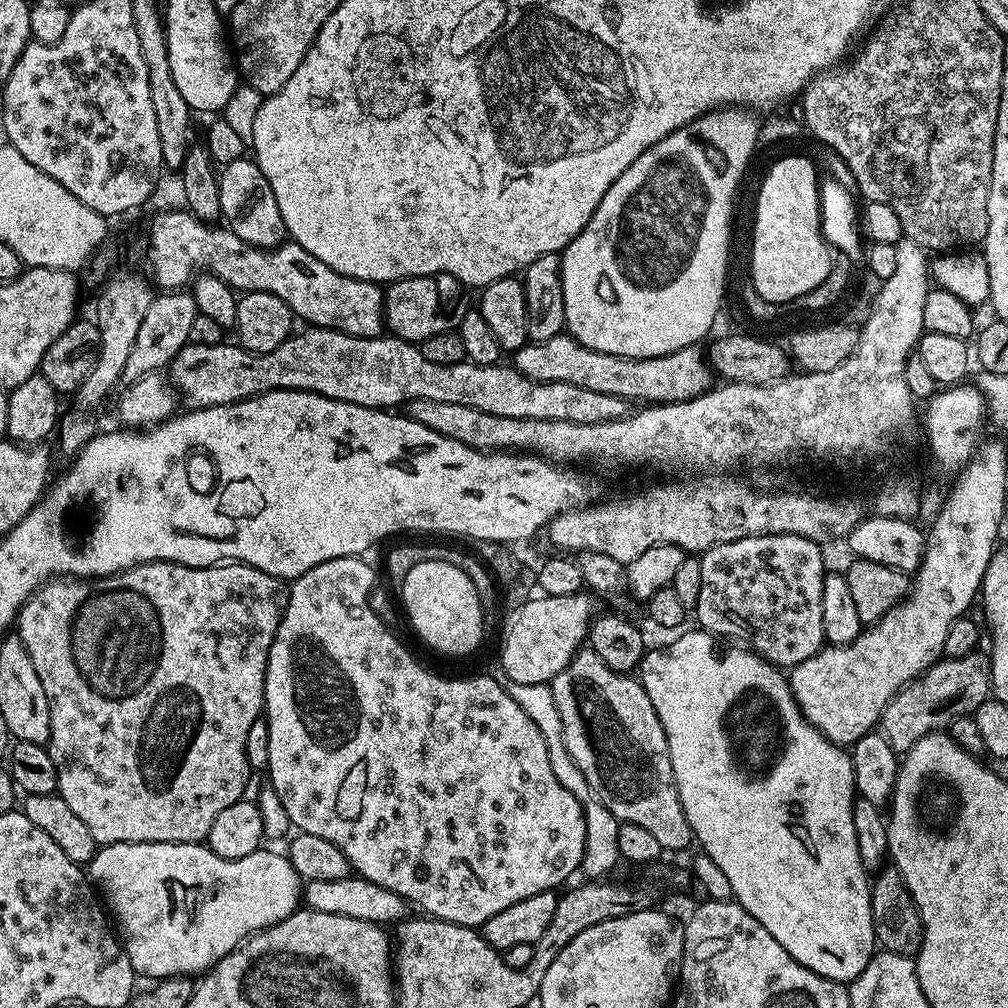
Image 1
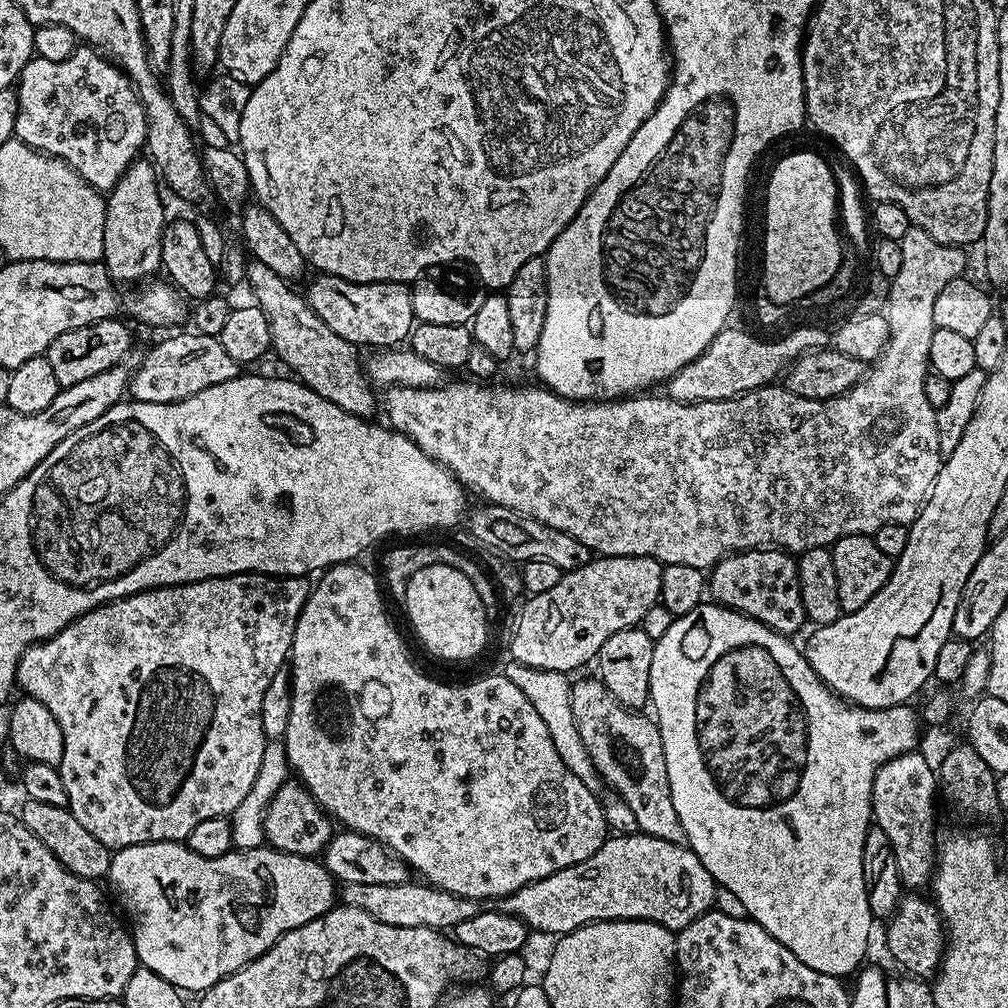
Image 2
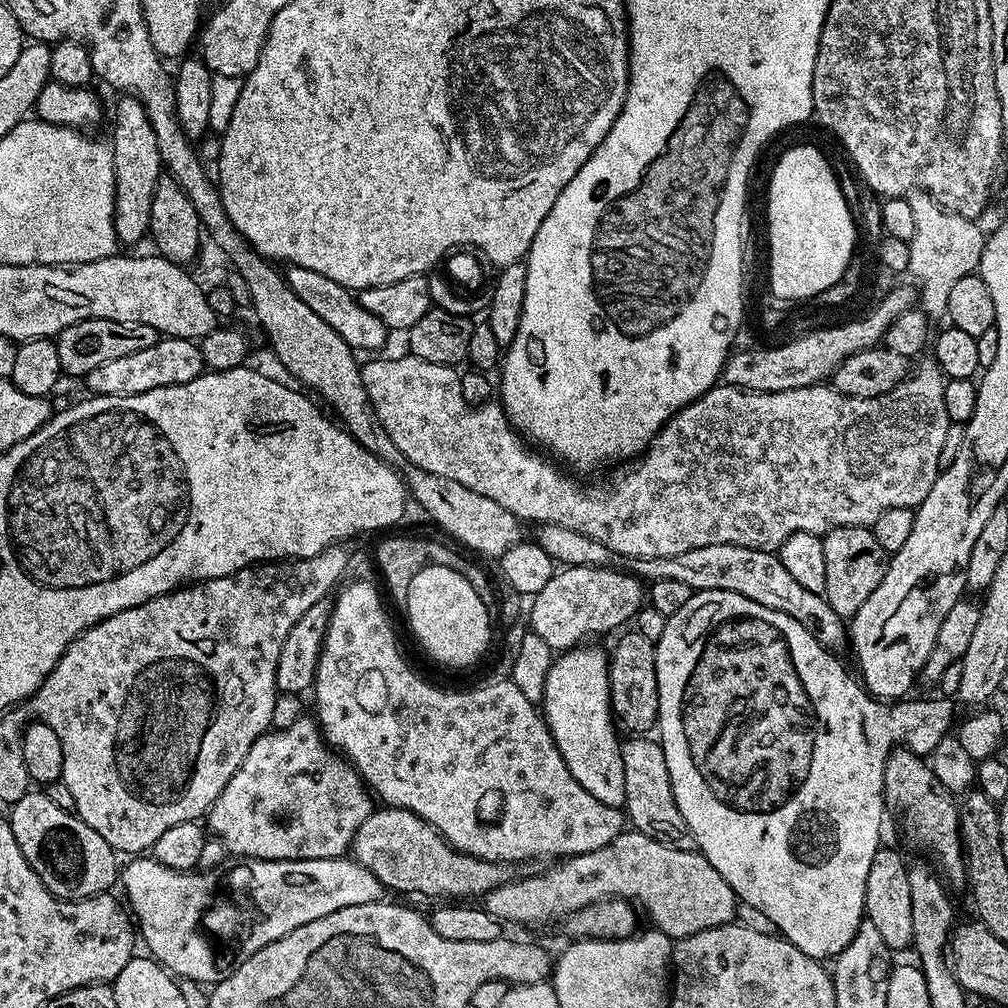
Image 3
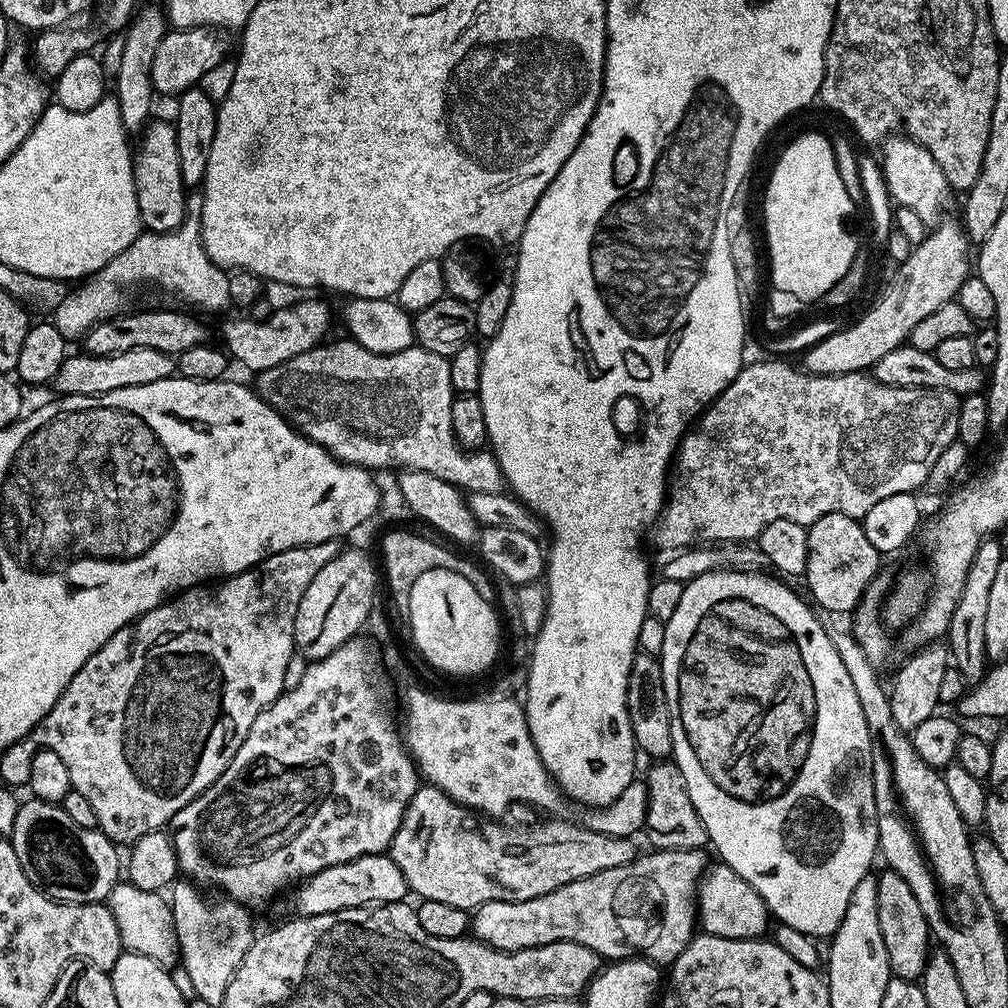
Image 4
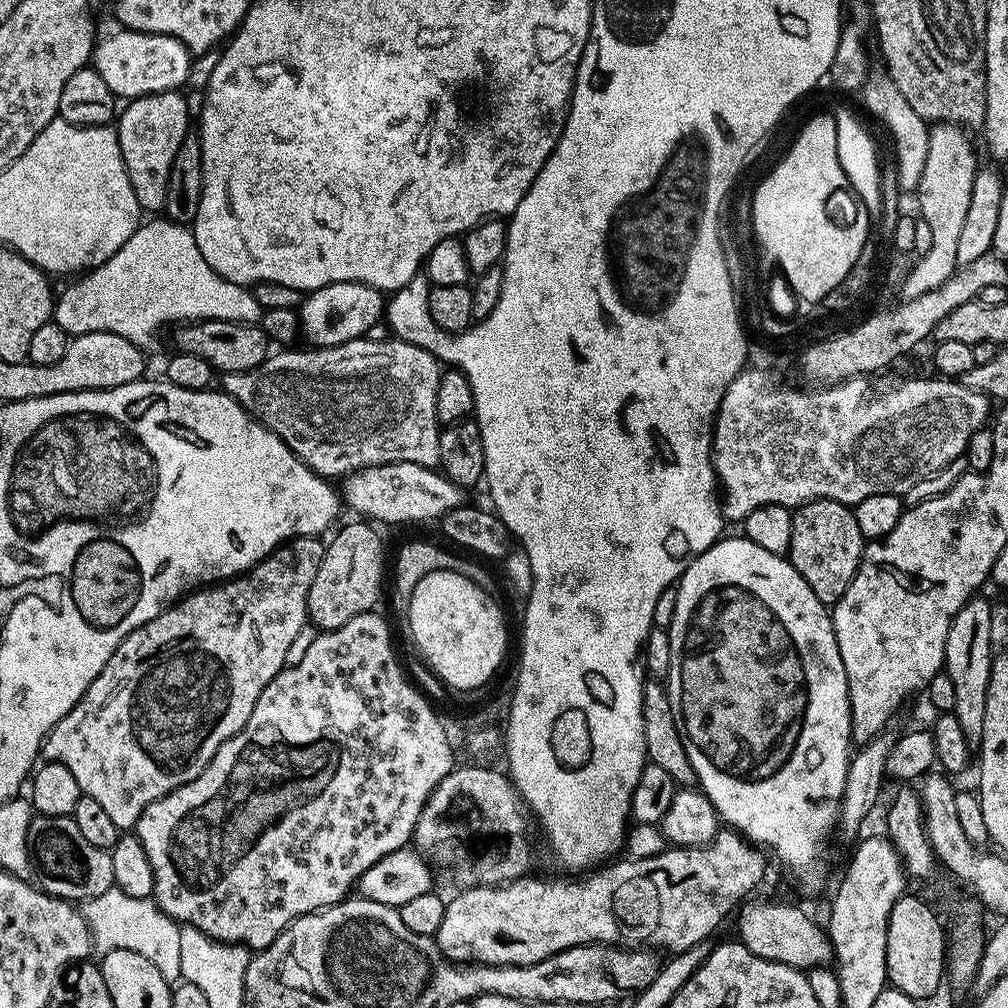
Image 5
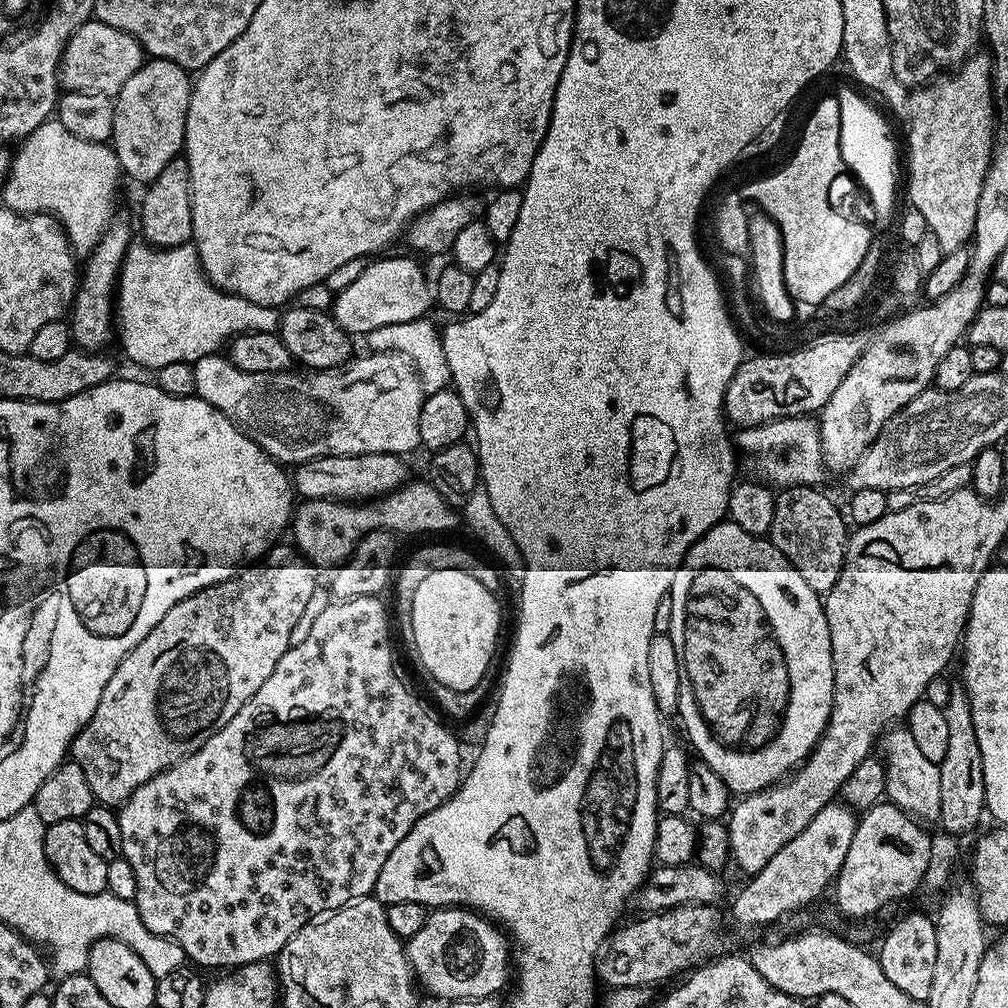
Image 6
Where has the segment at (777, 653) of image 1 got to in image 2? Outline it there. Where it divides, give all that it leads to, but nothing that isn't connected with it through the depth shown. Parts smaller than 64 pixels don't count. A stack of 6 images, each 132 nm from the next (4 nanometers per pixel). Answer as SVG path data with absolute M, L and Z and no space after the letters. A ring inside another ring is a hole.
M771 546L729 554L712 565L706 588L715 603L745 612L750 618L770 626L775 632L792 638L806 624L796 561L797 557L793 553Z

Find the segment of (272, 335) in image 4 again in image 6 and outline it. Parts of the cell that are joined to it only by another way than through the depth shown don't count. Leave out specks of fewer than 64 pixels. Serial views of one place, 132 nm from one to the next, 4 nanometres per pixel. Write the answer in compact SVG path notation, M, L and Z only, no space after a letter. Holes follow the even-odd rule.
M387 256L365 263L360 276L354 277L341 292L339 289L338 295L333 299L330 315L338 322L338 326L345 328L349 334L357 334L356 332L367 334L382 326L419 320L429 315L428 307L433 307L434 284L430 276L428 280L427 274L408 256Z

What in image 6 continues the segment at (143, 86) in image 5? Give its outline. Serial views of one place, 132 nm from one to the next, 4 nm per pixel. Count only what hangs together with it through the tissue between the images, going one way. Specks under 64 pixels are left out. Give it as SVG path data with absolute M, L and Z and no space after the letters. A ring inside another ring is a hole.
M95 18L87 20L66 42L64 56L60 59L60 88L64 92L97 92L115 97L126 86L126 78L144 64L146 53L133 36L106 26Z

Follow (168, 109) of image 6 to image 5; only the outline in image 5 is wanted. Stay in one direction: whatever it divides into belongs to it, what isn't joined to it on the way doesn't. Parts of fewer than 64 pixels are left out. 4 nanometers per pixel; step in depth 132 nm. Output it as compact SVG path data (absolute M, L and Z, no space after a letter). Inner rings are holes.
M177 90L138 96L123 105L114 124L118 146L122 150L122 162L126 166L130 186L134 186L134 198L138 198L145 213L152 212L148 214L156 214L163 209L174 154L178 154L178 146L182 146L184 139L190 135L188 100L184 94Z

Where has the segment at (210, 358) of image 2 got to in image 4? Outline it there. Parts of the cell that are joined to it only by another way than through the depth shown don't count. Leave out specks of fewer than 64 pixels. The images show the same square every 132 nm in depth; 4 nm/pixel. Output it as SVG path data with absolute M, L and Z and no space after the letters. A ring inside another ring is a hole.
M139 348L109 356L79 355L65 356L58 374L52 380L51 387L57 388L60 396L101 396L110 390L122 390L130 386L146 386L150 382L170 380L176 372L175 359L162 354L162 350Z

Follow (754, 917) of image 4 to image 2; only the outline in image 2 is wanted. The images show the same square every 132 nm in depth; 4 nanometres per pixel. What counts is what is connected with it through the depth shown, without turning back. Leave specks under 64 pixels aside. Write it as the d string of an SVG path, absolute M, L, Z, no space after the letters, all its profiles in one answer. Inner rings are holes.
M616 834L605 840L597 852L590 854L590 858L530 882L522 886L522 890L514 890L514 894L500 897L498 908L506 914L517 916L533 933L567 934L584 924L594 924L597 920L649 920L664 928L679 930L713 911L717 887L706 866L702 866L692 849L684 844L643 834ZM427 882L416 883L420 884L345 884L342 888L342 900L345 905L366 910L370 918L378 918L378 922L386 922L386 926L407 928L455 930L458 922L466 922L466 918L474 918L474 914L482 910L481 901L450 894Z

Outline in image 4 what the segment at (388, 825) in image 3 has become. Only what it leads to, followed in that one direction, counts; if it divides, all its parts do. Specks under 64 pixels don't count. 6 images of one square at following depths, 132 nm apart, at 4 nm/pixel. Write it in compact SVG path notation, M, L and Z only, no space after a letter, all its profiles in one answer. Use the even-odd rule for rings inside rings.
M422 786L410 798L406 806L406 814L398 826L398 834L394 834L390 855L402 874L404 883L408 885L413 893L417 892L420 900L433 900L434 902L446 902L450 906L458 906L475 910L481 908L486 902L526 902L530 898L542 898L542 894L550 894L550 890L558 890L570 882L578 882L582 878L590 878L594 874L602 874L602 870L614 870L614 866L626 866L632 863L638 855L636 840L627 836L611 836L610 834L598 834L596 830L581 826L579 823L570 824L564 818L548 818L545 824L536 824L533 828L507 828L492 818L481 819L471 808L465 808L457 800L451 800L441 788L435 786Z

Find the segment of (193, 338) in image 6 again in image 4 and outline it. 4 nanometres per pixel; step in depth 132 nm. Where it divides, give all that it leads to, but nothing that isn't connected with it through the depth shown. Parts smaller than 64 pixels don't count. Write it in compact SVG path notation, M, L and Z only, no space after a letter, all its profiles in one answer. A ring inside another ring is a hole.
M192 195L186 200L184 221L173 232L141 231L138 239L130 242L122 254L102 266L102 270L98 270L95 276L87 277L83 283L69 291L62 304L50 316L51 323L56 325L58 334L62 334L64 340L79 341L95 324L121 315L125 307L124 291L135 284L157 284L162 291L193 304L188 305L193 309L205 308L208 312L220 312L229 307L229 273L218 267L206 254L204 243L200 240L202 202L199 195Z

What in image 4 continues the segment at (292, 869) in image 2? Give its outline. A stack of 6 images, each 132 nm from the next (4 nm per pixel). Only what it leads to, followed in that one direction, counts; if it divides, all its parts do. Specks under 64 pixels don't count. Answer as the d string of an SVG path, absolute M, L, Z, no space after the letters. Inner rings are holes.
M391 855L363 856L338 866L330 866L318 874L309 876L295 889L296 912L301 916L317 916L347 908L366 908L377 904L395 904L409 895L398 866Z

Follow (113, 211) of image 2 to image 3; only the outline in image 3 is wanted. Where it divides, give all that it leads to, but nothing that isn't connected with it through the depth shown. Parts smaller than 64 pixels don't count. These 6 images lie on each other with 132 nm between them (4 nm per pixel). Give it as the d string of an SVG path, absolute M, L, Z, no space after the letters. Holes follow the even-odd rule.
M127 94L119 97L116 117L112 120L110 143L114 154L114 182L116 183L116 213L114 226L116 239L121 245L136 244L149 235L150 204L154 202L154 192L162 175L158 134L150 126L146 106L136 96Z

